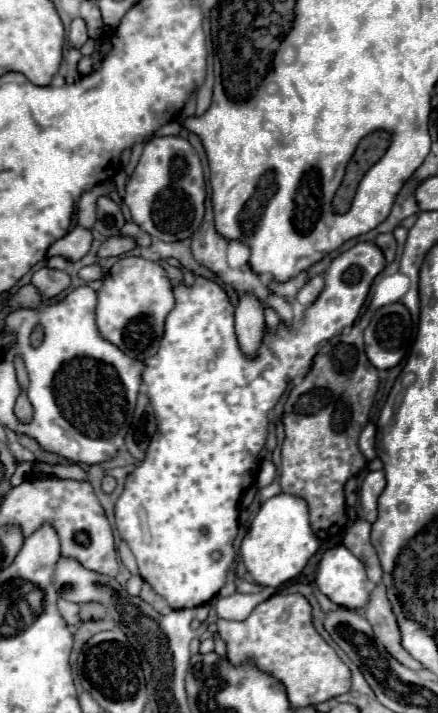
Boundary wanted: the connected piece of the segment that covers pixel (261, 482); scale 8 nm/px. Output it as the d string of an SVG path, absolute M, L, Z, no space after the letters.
M264 460L258 470L258 486L268 486L276 478L276 466L270 460Z

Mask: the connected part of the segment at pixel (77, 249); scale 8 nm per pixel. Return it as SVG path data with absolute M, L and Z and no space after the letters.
M76 226L74 230L70 230L64 238L56 240L50 248L48 248L48 256L62 256L70 262L80 260L82 256L88 254L92 244L92 232L86 228Z

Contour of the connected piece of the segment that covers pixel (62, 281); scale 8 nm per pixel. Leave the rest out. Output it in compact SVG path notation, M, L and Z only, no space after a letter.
M40 268L32 274L32 284L40 290L44 298L54 298L62 290L68 288L70 276L62 270L52 270L52 268Z

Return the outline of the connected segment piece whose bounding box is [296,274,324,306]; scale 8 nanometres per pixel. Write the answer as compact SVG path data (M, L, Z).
M318 274L318 276L310 278L310 280L298 290L296 300L298 300L302 306L308 306L308 304L312 304L312 300L316 300L316 296L322 292L322 288L324 288L324 278Z

